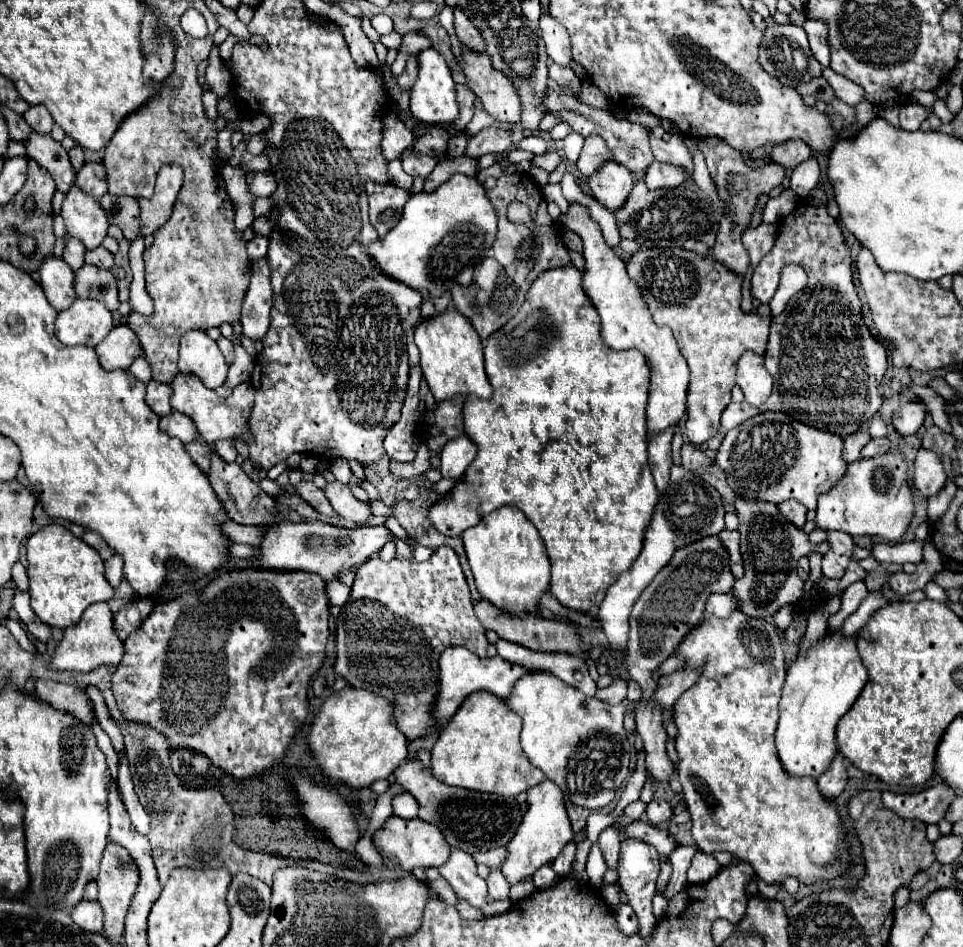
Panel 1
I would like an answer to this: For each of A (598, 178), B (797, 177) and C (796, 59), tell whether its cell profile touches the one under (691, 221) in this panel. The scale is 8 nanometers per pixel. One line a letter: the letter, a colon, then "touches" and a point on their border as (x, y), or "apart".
A: touches (626, 198)
B: apart
C: apart

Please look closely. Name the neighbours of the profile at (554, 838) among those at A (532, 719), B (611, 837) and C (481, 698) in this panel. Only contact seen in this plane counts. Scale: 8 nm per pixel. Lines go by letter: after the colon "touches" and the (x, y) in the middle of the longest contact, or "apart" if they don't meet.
A: touches (555, 784)
B: apart
C: touches (535, 785)

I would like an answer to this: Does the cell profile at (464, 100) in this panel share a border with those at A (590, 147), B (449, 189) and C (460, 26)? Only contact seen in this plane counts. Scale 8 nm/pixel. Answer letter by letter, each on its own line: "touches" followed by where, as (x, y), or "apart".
A: apart
B: apart
C: apart

